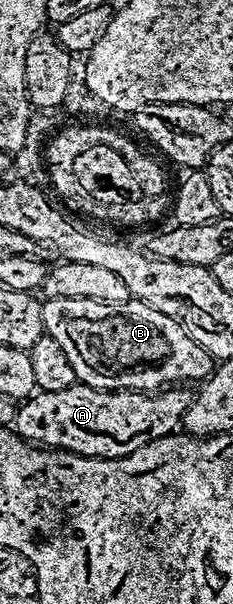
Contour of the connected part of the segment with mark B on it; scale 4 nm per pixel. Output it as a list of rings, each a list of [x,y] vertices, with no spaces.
[[[45,298],[42,303],[42,317],[46,334],[54,337],[58,345],[62,345],[70,365],[74,365],[77,380],[85,387],[93,387],[99,391],[159,393],[177,385],[188,385],[184,383],[199,384],[214,370],[212,354],[195,343],[186,333],[186,329],[178,325],[178,321],[139,301],[110,305],[89,299]]]

